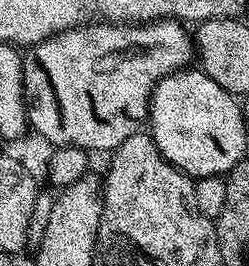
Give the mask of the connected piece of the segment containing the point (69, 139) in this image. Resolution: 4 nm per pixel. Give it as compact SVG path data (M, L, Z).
M154 20L151 24L110 24L108 22L94 22L80 28L72 28L54 36L48 36L43 42L32 45L24 53L22 59L22 90L24 92L25 113L28 116L28 127L38 132L45 140L50 140L53 146L68 146L83 148L90 153L108 153L122 144L134 132L138 131L137 124L146 119L149 114L149 99L153 96L153 88L160 80L165 80L173 72L179 72L190 67L195 60L195 40L184 23L179 20Z

